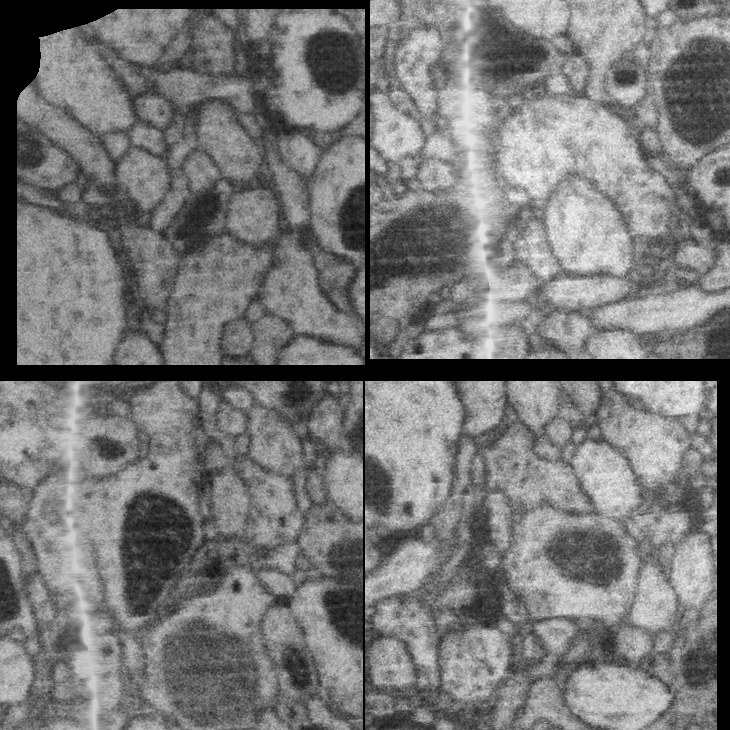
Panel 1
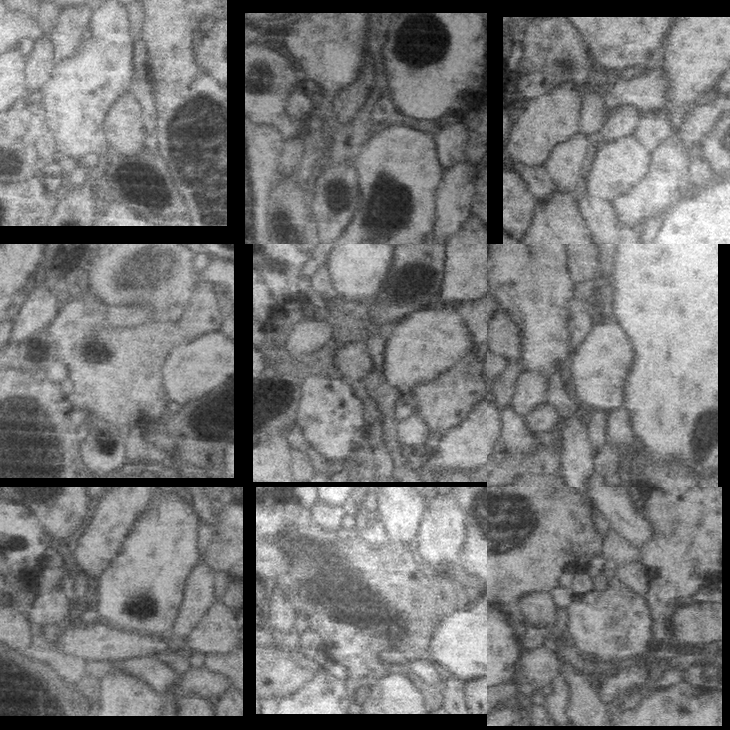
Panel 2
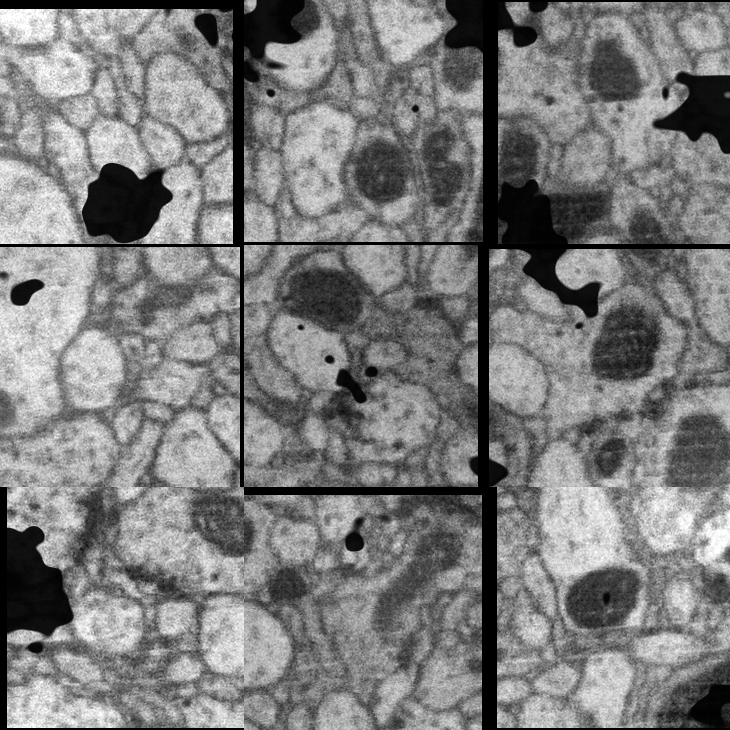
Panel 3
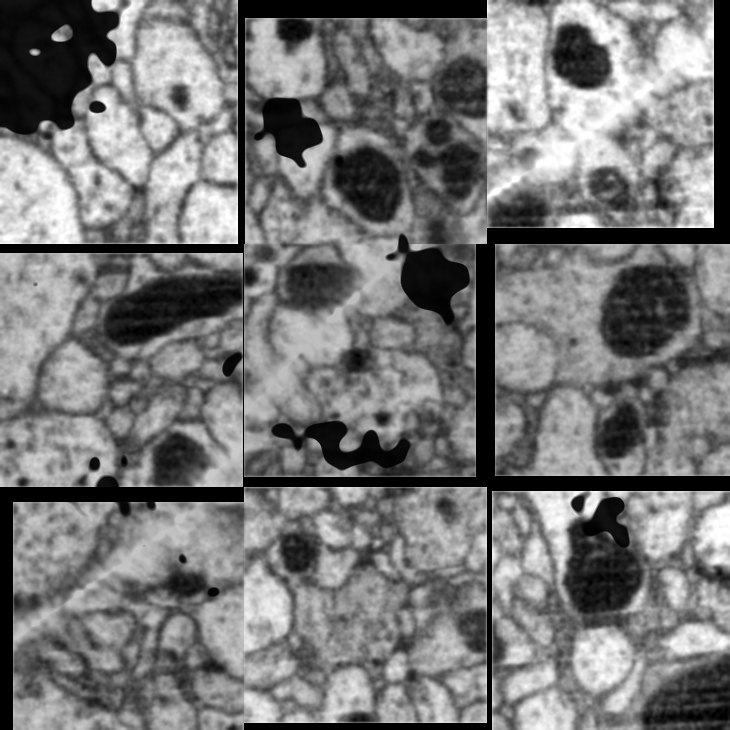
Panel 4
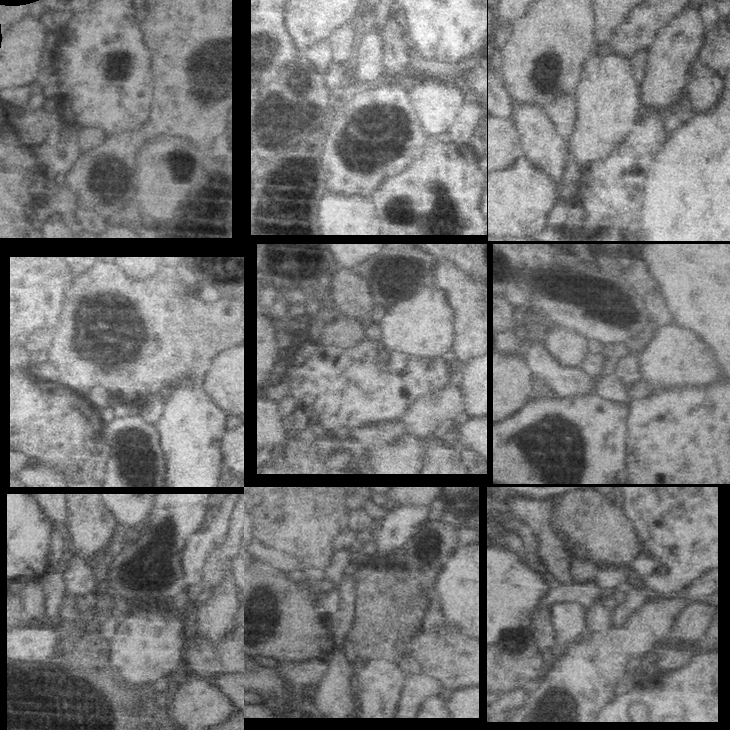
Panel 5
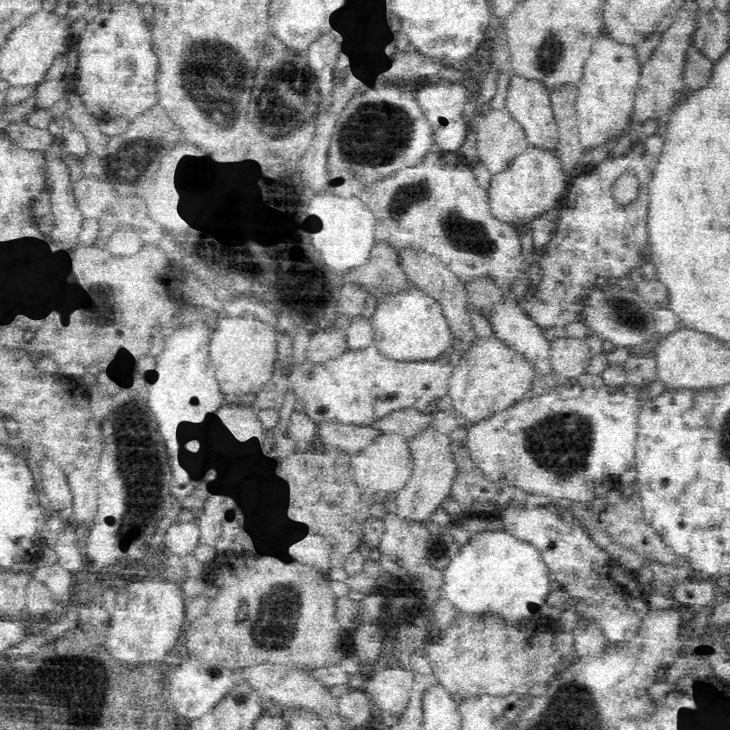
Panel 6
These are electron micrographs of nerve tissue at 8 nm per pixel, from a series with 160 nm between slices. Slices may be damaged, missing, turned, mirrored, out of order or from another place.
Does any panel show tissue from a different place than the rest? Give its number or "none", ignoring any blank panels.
none

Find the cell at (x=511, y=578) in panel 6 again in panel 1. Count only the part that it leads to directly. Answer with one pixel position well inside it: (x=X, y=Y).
(x=606, y=693)

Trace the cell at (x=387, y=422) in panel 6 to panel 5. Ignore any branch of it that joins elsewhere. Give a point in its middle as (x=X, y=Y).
(x=423, y=417)

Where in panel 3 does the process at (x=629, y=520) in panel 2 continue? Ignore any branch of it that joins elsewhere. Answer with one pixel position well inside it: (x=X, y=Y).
(x=135, y=458)

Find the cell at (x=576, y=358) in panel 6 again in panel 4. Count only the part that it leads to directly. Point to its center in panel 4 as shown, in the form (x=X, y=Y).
(x=177, y=360)

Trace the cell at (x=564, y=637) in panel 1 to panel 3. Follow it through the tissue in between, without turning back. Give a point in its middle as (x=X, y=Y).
(x=175, y=616)

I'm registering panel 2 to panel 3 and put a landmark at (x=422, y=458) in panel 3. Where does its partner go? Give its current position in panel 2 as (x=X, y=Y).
(x=307, y=452)

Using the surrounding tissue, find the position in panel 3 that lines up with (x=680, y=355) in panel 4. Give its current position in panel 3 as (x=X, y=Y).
(x=668, y=376)

